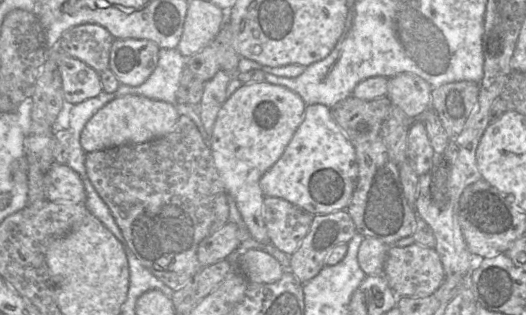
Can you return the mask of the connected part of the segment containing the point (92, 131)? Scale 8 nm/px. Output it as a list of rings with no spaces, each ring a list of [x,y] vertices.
[[[128,94],[109,101],[87,121],[81,131],[80,144],[86,153],[90,153],[148,142],[170,133],[176,126],[179,116],[175,106],[168,102]]]

